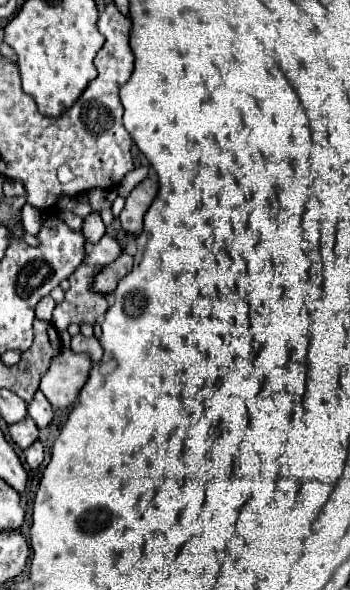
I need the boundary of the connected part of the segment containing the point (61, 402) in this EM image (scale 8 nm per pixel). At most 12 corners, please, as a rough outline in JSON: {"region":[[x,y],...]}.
{"region":[[64,349],[40,391],[56,409],[76,401],[90,357]]}

